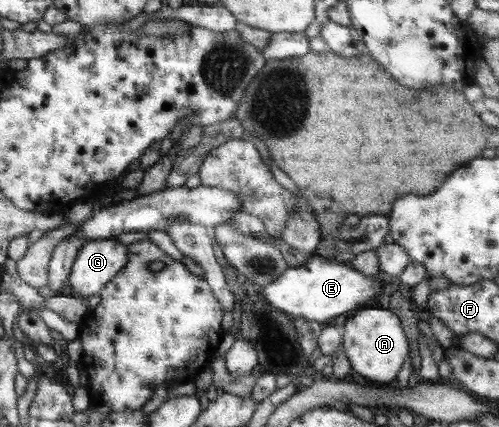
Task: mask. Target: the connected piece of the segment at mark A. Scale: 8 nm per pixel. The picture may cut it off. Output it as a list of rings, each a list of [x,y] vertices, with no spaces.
[[[378,305],[363,307],[353,316],[347,316],[341,327],[344,354],[349,360],[354,378],[363,382],[380,382],[393,386],[405,358],[409,356],[409,341],[401,328],[399,315]]]

